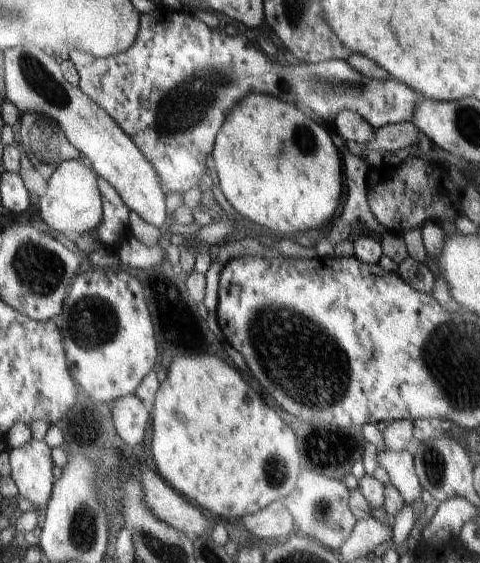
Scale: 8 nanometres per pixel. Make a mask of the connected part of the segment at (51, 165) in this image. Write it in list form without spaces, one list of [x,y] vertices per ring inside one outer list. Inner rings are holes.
[[[20,114],[17,126],[28,160],[46,180],[61,162],[82,158],[81,152],[68,142],[60,124],[44,114]]]

